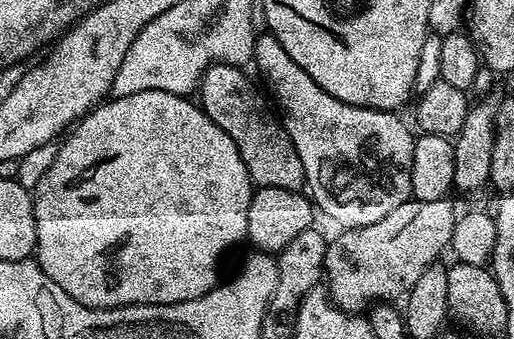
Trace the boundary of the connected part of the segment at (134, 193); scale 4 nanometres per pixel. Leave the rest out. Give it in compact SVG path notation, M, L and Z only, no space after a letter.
M139 91L133 95L109 98L95 106L79 123L67 132L68 140L56 148L56 156L46 173L36 182L32 204L36 222L35 262L38 270L46 273L54 285L66 289L74 301L87 307L129 307L139 303L170 305L182 301L194 301L210 293L221 282L220 258L235 243L244 243L248 234L248 210L254 184L248 176L246 165L230 137L206 117L204 110L191 98L165 91Z

